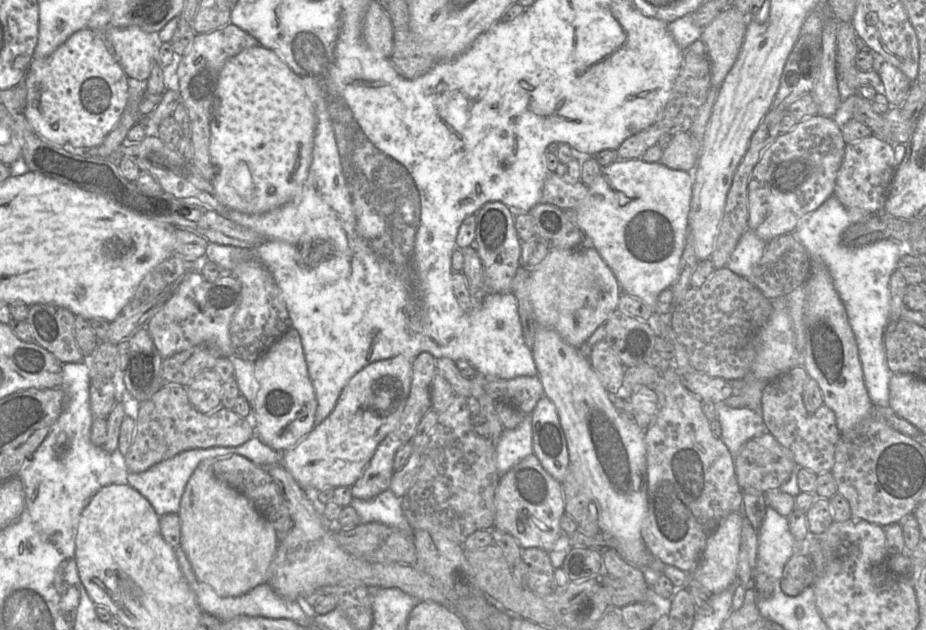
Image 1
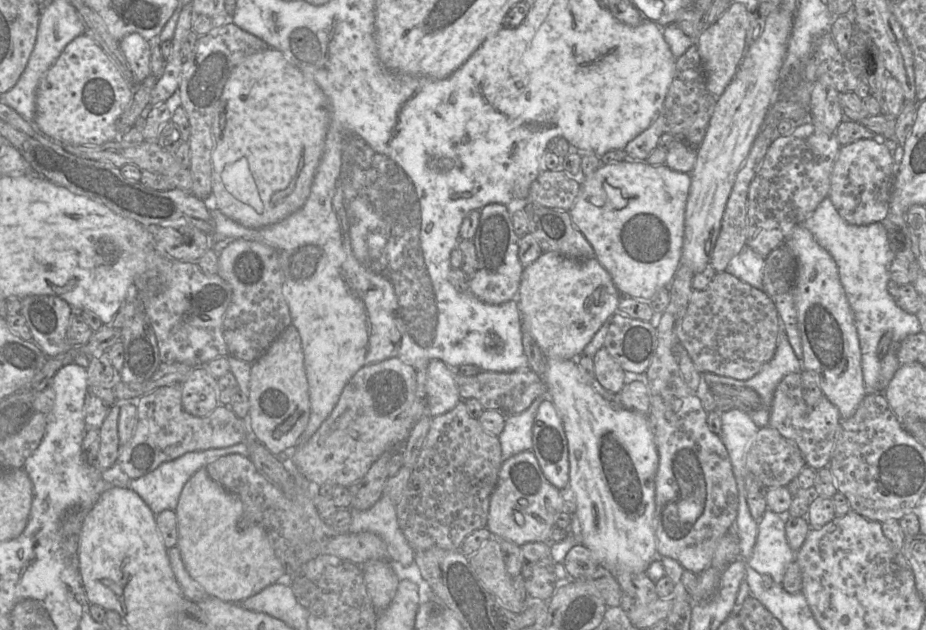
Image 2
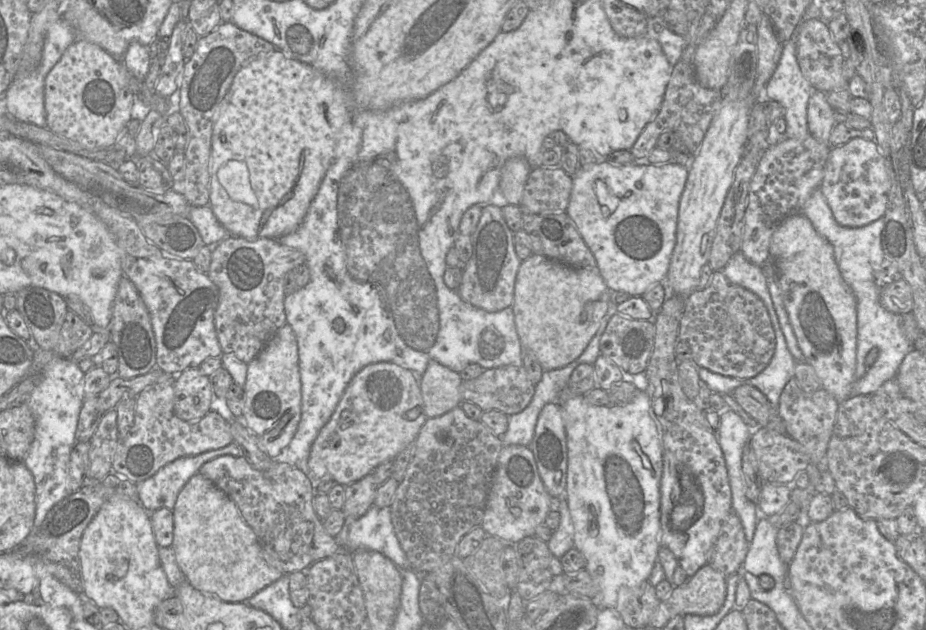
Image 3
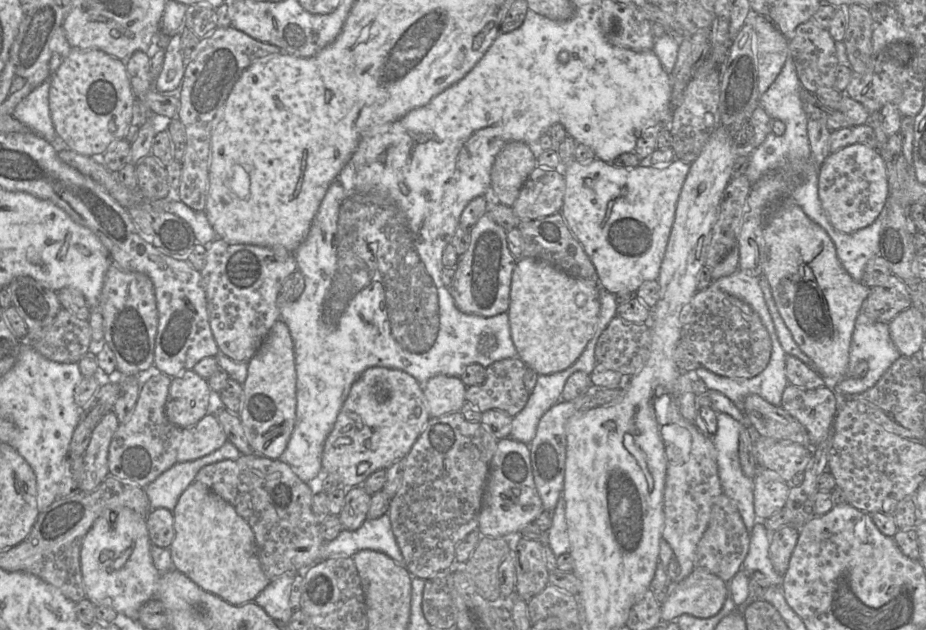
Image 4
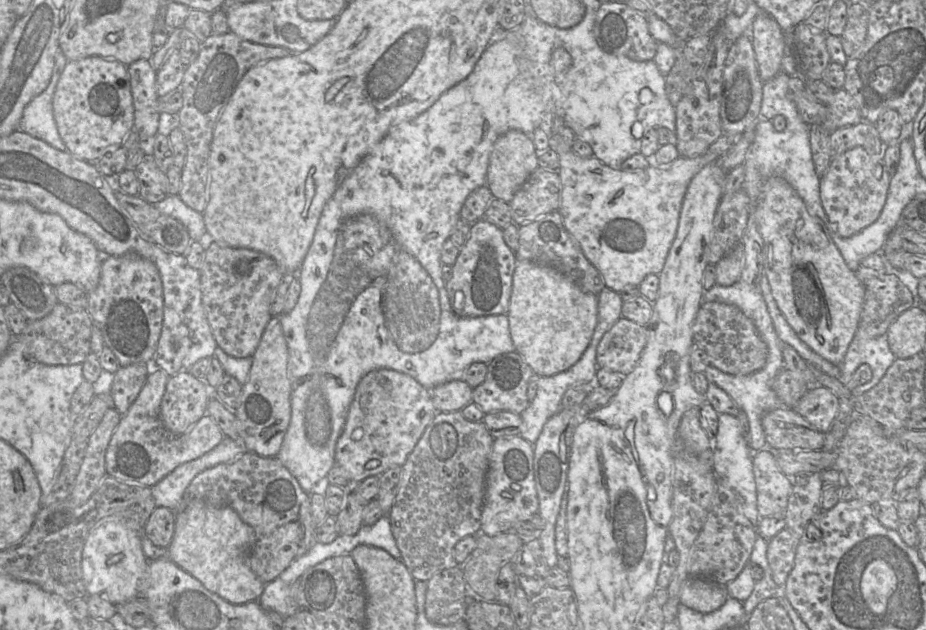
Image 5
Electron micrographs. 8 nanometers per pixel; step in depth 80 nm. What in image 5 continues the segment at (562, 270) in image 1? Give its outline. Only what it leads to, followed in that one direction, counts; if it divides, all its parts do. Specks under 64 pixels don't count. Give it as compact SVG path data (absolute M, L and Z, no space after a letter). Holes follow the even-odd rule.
M518 259L513 276L507 312L509 331L515 351L535 376L553 376L572 367L588 347L597 323L597 296L585 291L559 270L529 260Z

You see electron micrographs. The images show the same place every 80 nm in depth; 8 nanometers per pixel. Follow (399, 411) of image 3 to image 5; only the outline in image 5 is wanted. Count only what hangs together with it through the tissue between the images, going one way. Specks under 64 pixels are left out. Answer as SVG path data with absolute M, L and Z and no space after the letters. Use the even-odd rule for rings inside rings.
M391 369L367 373L356 387L337 440L335 466L347 472L351 487L367 477L380 476L390 468L402 467L436 414L430 390L409 375Z

